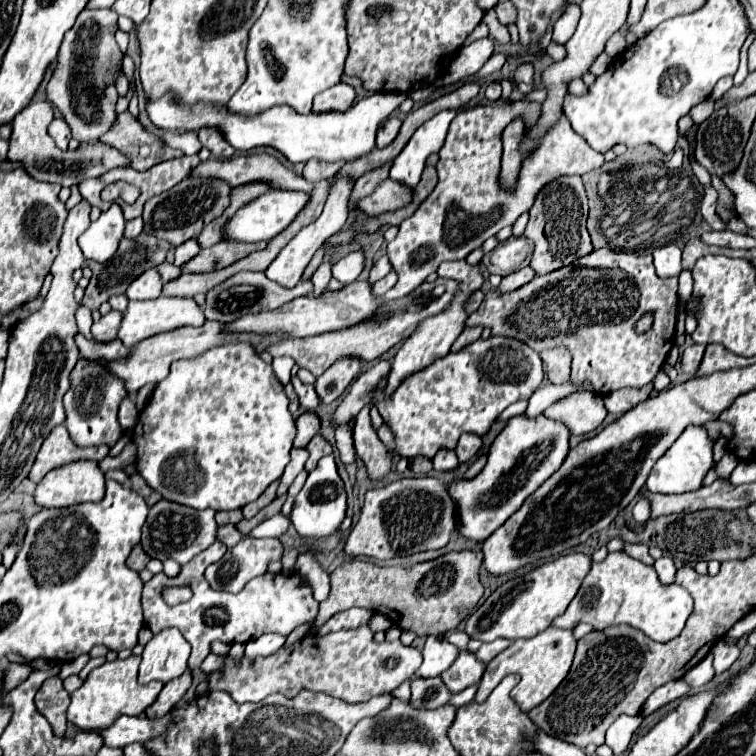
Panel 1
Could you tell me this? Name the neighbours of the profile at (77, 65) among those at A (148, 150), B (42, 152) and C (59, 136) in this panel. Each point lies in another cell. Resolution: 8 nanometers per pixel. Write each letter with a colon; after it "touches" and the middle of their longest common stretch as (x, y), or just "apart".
A: touches (111, 127)
B: touches (53, 106)
C: touches (66, 123)

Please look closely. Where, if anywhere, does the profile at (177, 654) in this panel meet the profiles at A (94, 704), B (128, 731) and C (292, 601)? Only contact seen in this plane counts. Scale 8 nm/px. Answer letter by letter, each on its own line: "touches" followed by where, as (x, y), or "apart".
A: touches (149, 681)
B: apart
C: touches (182, 635)

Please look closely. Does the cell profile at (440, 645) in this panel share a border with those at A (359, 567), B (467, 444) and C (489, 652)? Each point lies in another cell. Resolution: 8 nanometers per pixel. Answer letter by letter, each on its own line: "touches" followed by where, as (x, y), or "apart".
A: touches (436, 636)
B: apart
C: apart

